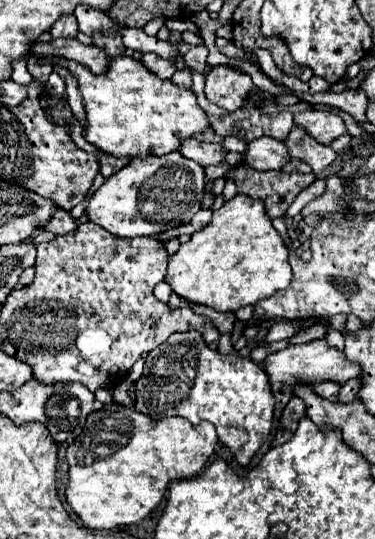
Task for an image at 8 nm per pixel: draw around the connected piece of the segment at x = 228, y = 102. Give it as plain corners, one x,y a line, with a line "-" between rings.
218,64
206,76
206,96
212,104
234,112
240,108
246,94
254,88
252,78
228,64

